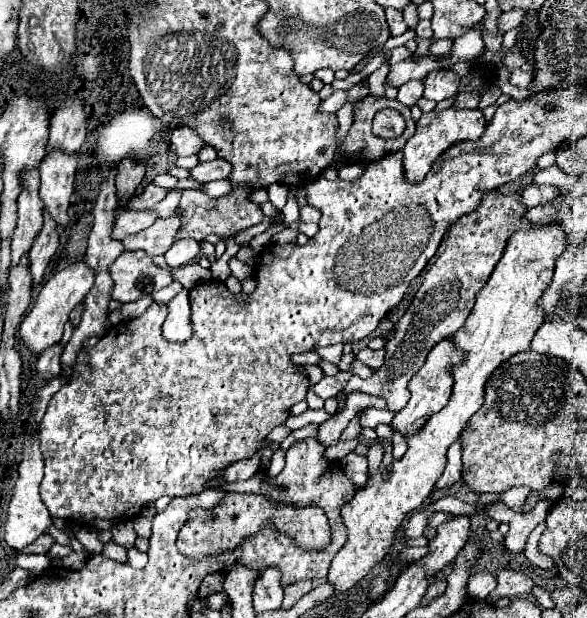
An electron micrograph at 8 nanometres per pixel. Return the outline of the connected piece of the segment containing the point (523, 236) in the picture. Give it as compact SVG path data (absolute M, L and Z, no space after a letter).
M561 221L531 225L531 229L519 229L507 239L503 257L499 259L485 287L479 291L475 307L469 313L463 329L453 335L455 343L465 351L465 355L453 369L455 385L449 403L439 413L431 415L427 425L423 425L417 433L407 435L407 453L401 459L393 459L387 471L379 467L373 475L369 475L369 481L343 507L341 517L349 535L347 543L333 557L327 575L339 593L351 589L371 571L375 563L387 555L395 529L403 523L407 513L419 509L425 503L445 469L447 449L459 439L469 419L481 409L485 385L493 371L515 353L529 349L535 329L543 323L543 311L537 307L537 301L551 283L555 261L567 247L569 245Z

